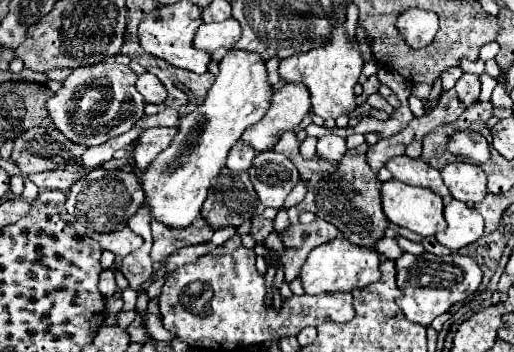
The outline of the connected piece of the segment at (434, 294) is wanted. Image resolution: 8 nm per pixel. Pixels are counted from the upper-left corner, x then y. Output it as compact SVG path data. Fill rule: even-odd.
M403 253L403 257L399 257L395 265L397 265L397 283L399 289L403 291L403 297L397 299L397 305L401 307L407 321L423 327L431 325L435 317L447 313L455 303L473 295L483 279L477 261L459 253L451 253L445 257L431 255L431 253L419 257L411 253Z

